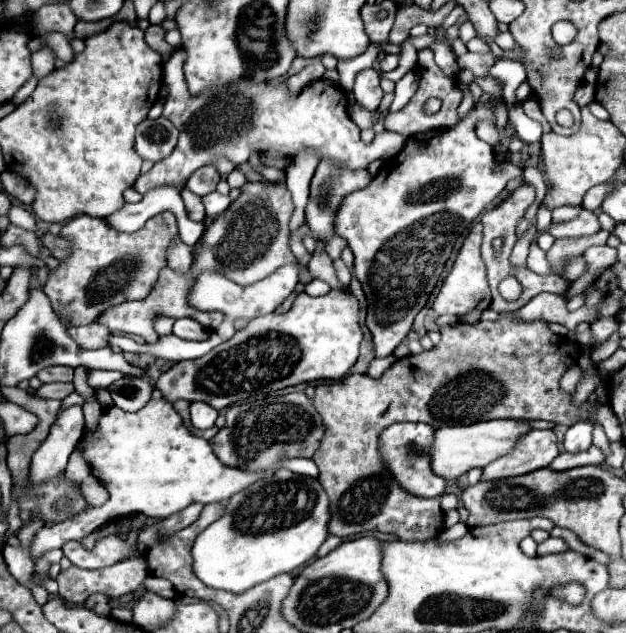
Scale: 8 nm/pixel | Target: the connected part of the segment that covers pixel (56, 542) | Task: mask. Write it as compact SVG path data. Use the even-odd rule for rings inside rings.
M149 401L135 413L127 413L119 407L107 409L99 419L99 429L79 445L85 451L91 471L105 483L109 501L101 507L87 507L71 521L63 521L55 527L41 527L31 541L33 561L47 551L61 549L67 541L79 541L113 519L131 513L165 519L191 503L223 503L265 477L263 471L247 471L221 463L205 439L189 433L173 405L167 401Z

